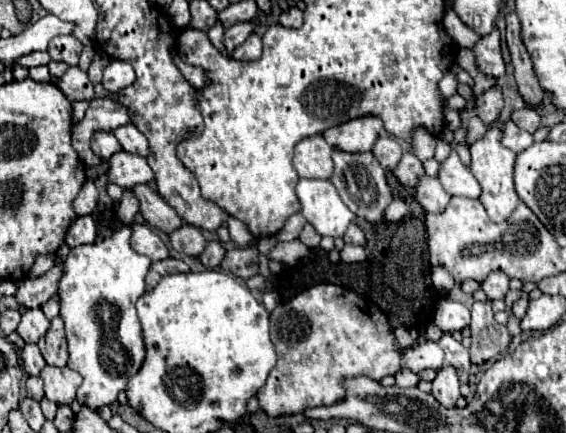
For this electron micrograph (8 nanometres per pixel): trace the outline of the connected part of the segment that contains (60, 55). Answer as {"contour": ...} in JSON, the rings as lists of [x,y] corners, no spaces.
{"contour":[[[72,35],[54,37],[48,47],[48,53],[54,61],[64,61],[68,65],[78,65],[80,51],[82,51],[82,43],[78,39],[74,39]]]}

